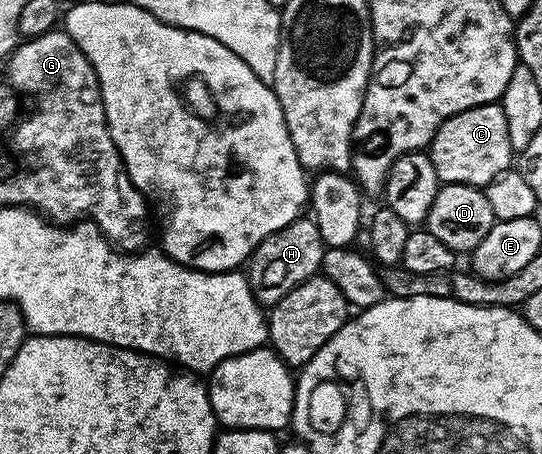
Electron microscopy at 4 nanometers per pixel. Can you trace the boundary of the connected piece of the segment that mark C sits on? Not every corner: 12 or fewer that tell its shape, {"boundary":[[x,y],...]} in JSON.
{"boundary":[[502,103],[453,114],[429,145],[443,184],[486,189],[513,164]]}

